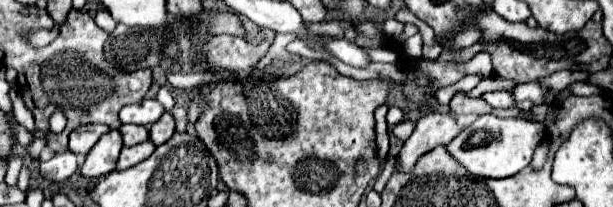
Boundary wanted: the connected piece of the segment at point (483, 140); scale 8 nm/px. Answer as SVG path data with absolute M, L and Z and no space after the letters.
M483 114L479 116L471 126L467 126L451 144L447 150L451 156L465 166L475 176L485 178L509 178L517 172L521 172L525 166L529 166L531 156L537 148L537 144L545 136L545 126L533 120L525 118L497 118L495 114Z

